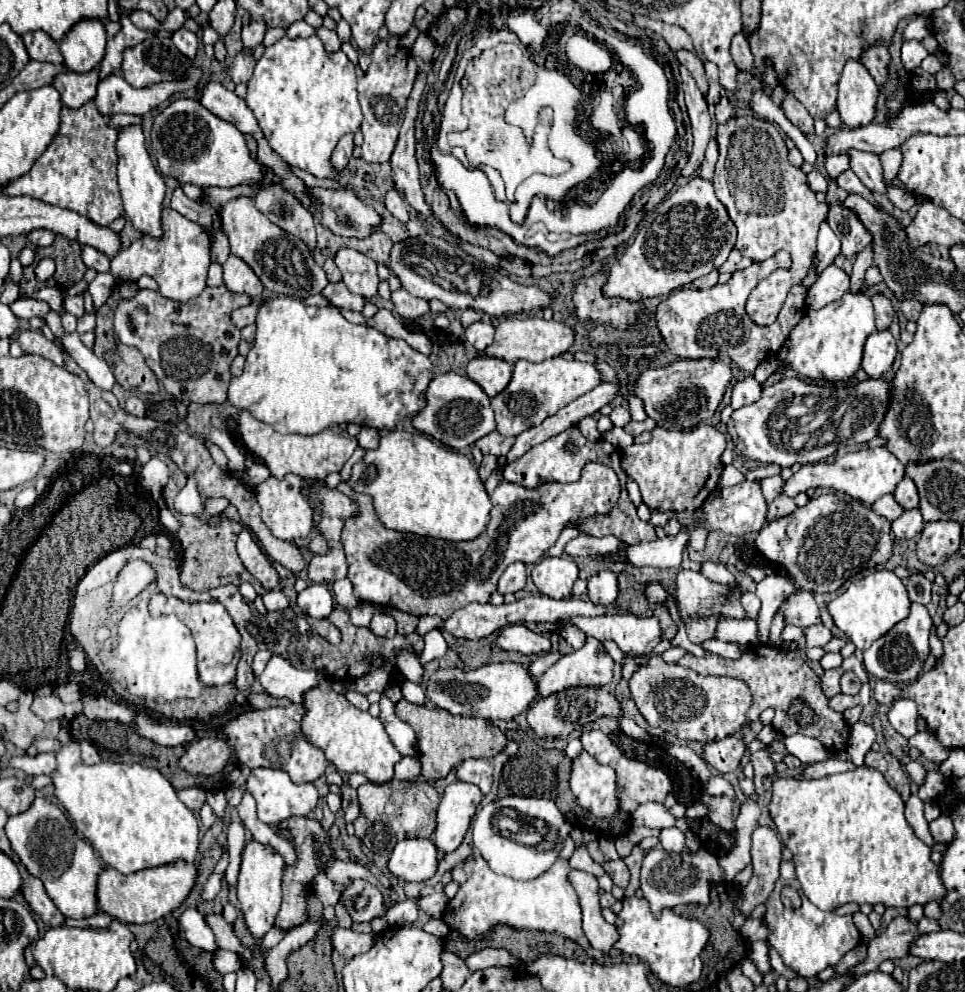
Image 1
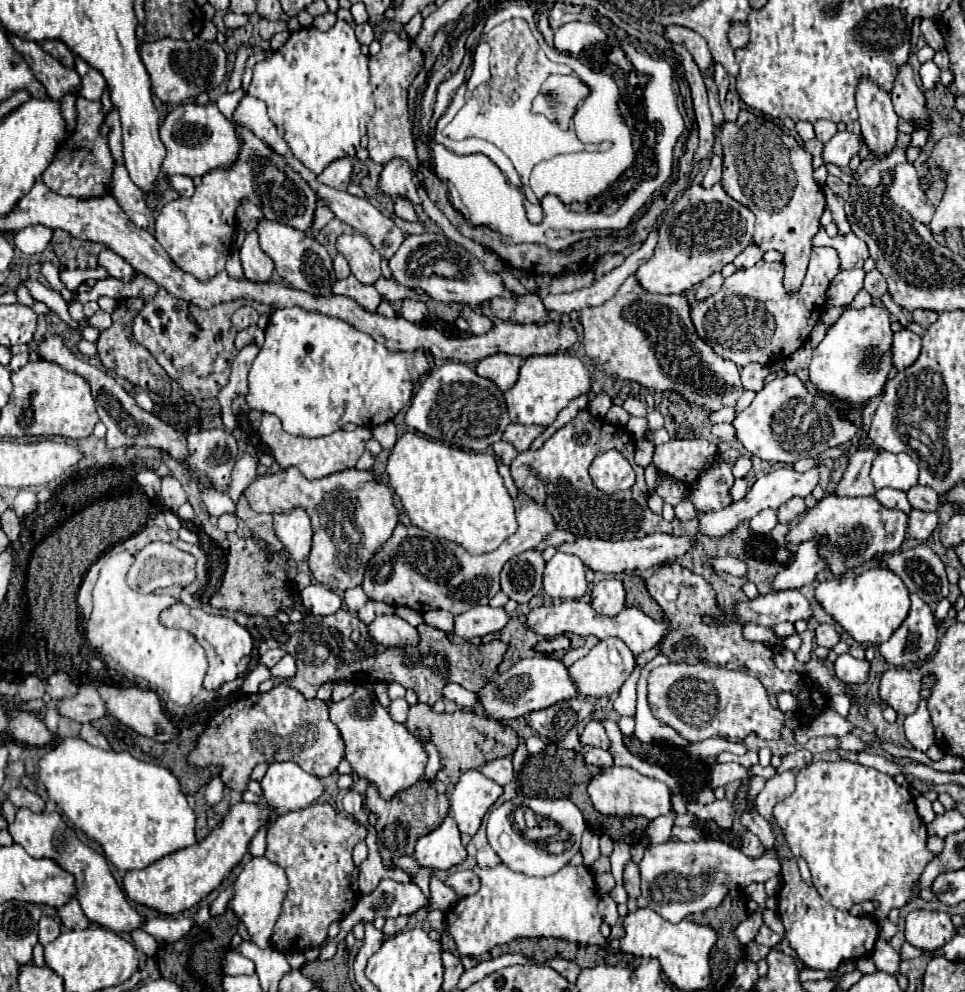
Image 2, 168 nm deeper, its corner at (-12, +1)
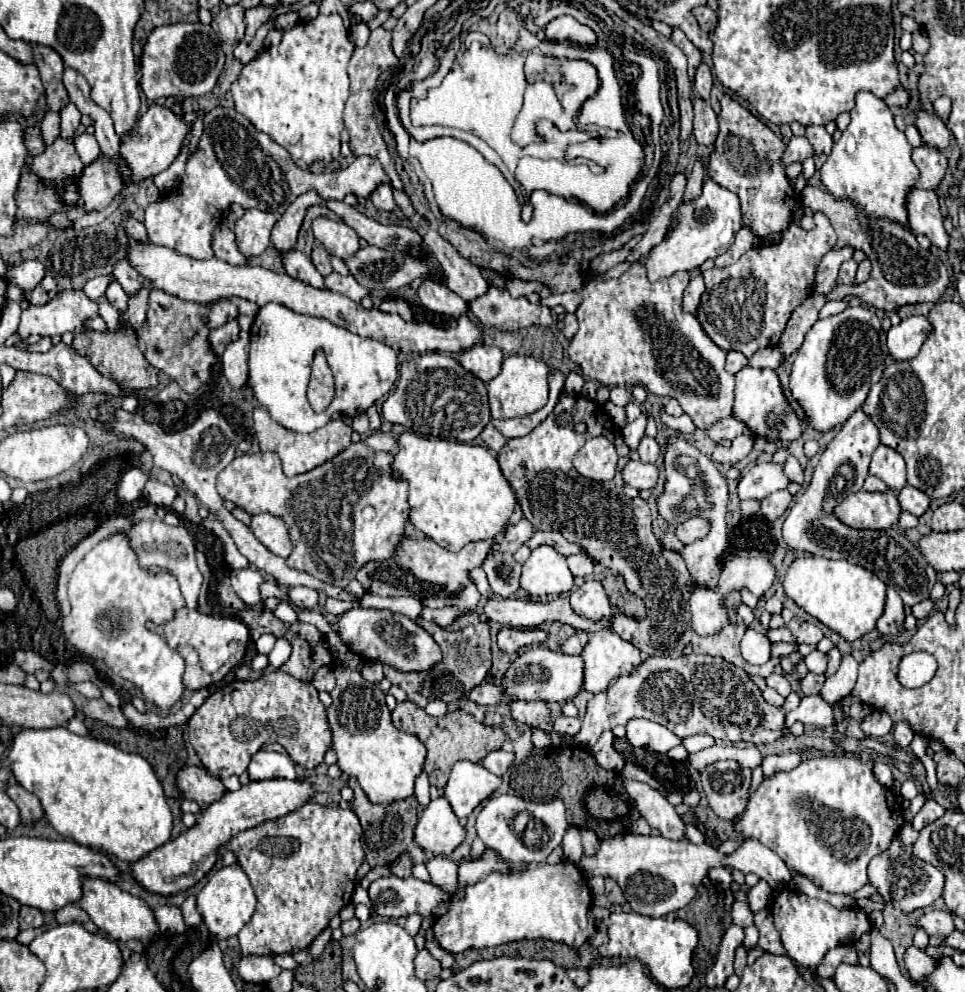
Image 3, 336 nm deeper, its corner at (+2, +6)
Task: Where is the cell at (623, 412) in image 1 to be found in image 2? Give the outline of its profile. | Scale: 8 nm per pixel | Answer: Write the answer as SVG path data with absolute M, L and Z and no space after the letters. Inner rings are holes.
M627 397L623 403L623 409L633 417L645 417L647 415L647 405L637 397Z

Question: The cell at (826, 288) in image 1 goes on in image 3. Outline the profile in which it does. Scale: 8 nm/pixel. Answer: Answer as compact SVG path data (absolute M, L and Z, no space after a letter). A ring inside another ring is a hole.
M855 260L843 262L841 264L841 270L839 270L837 282L839 284L855 284L855 272L857 272L857 262Z

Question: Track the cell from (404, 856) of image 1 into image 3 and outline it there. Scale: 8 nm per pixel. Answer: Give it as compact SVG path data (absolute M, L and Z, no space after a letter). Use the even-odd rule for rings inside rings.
M439 796L421 812L415 842L433 856L449 856L465 840L465 826L455 816L449 800Z

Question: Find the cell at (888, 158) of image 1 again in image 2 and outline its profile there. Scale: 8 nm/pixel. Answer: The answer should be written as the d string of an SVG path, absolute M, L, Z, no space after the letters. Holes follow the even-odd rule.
M909 63L899 67L899 73L895 75L895 85L891 89L891 99L895 105L895 113L903 119L913 119L921 125L919 131L911 135L911 147L923 149L927 145L927 137L931 131L929 113L925 109L925 97L915 85L913 69Z

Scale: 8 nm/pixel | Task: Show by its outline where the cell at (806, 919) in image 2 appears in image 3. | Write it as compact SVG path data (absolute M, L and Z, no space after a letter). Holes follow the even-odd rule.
M783 890L775 896L771 904L771 912L775 918L775 928L781 934L781 942L797 964L807 968L817 968L827 954L827 950L839 944L855 944L865 932L871 930L869 916L861 908L835 908L823 900L811 900L805 894L795 894L791 890Z

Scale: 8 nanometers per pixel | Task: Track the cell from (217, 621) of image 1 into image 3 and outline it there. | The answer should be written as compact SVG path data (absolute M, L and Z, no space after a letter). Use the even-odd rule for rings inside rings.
M181 608L173 622L167 622L163 626L157 626L153 622L147 624L151 632L157 632L165 638L167 646L177 650L185 658L185 674L183 684L189 690L199 690L205 686L211 686L219 682L233 666L239 666L243 662L245 646L249 640L249 628L231 616L209 616L201 614L199 610Z

